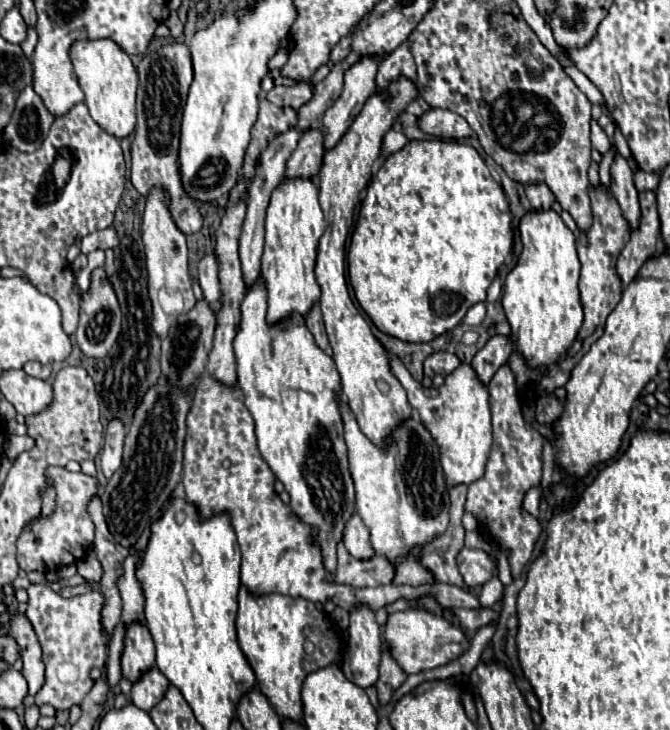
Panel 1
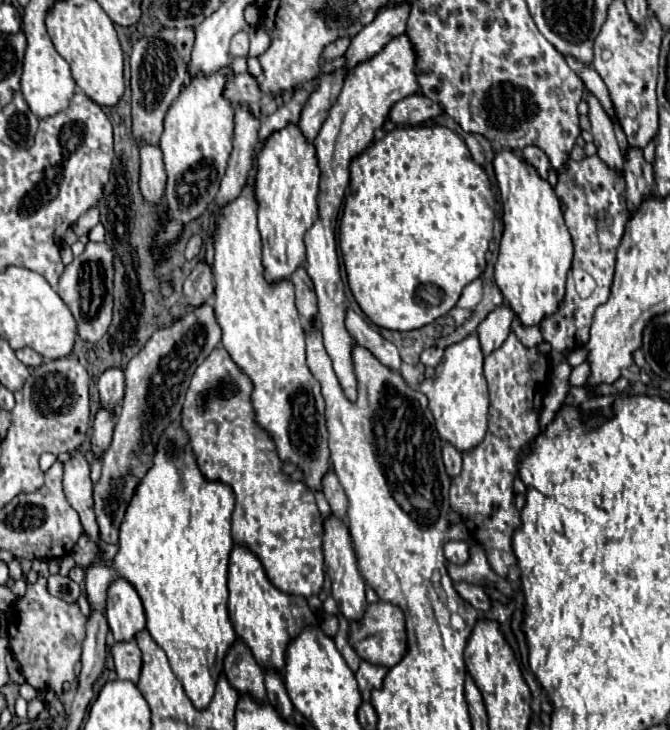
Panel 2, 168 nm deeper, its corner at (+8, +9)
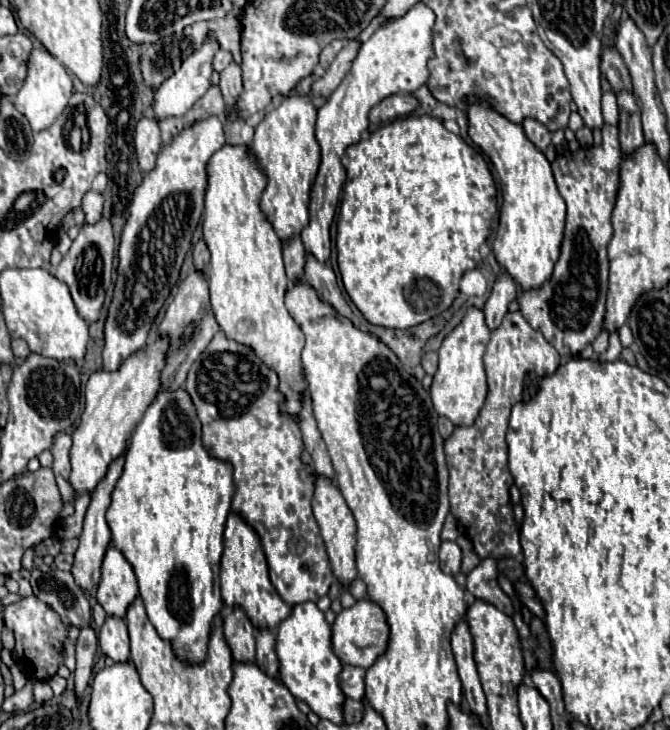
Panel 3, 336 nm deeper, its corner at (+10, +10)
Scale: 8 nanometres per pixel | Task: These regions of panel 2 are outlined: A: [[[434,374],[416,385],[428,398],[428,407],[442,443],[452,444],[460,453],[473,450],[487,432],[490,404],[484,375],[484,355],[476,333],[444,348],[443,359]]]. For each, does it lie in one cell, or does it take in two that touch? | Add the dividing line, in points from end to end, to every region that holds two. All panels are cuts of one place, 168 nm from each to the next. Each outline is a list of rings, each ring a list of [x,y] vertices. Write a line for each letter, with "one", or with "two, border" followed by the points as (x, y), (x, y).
A: one

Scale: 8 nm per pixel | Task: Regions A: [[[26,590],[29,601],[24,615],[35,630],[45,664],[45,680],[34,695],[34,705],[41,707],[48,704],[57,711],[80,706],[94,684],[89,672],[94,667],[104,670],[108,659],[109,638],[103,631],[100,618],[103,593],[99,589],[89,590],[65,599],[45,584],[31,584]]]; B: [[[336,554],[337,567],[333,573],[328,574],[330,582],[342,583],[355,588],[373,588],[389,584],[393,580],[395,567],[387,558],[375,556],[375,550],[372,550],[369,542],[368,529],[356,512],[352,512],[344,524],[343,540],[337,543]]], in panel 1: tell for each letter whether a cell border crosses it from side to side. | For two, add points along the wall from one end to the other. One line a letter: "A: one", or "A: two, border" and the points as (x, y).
A: one
B: two, border (342, 541), (346, 550), (354, 558), (374, 556)

